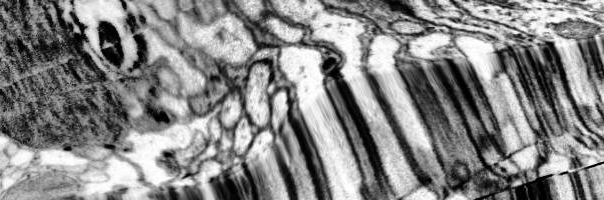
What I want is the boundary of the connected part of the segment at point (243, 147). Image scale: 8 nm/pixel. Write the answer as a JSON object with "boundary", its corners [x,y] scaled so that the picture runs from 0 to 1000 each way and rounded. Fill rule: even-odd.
{"boundary":[[[401,580],[401,600],[394,610],[394,630],[387,640],[387,770],[391,780],[404,780],[421,700],[421,630],[414,620],[411,580]]]}

